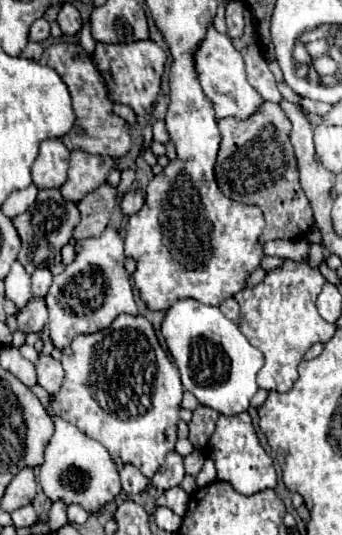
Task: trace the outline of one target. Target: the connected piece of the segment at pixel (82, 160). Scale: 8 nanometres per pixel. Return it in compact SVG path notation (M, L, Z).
M72 151L70 167L68 167L68 181L60 187L64 199L78 203L84 195L104 185L112 169L114 169L112 157L90 155L86 151Z

